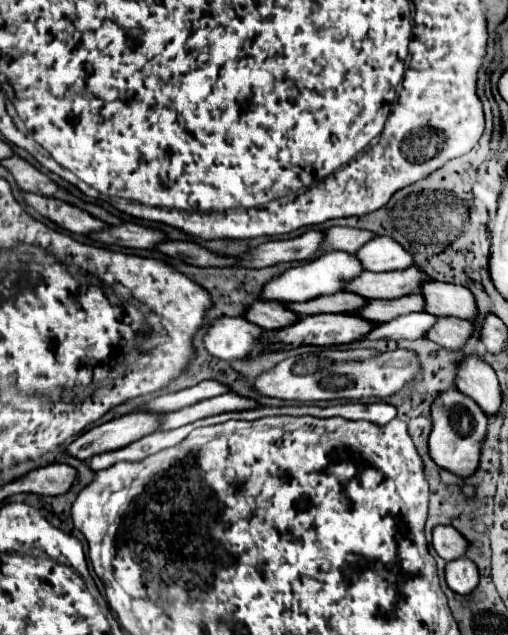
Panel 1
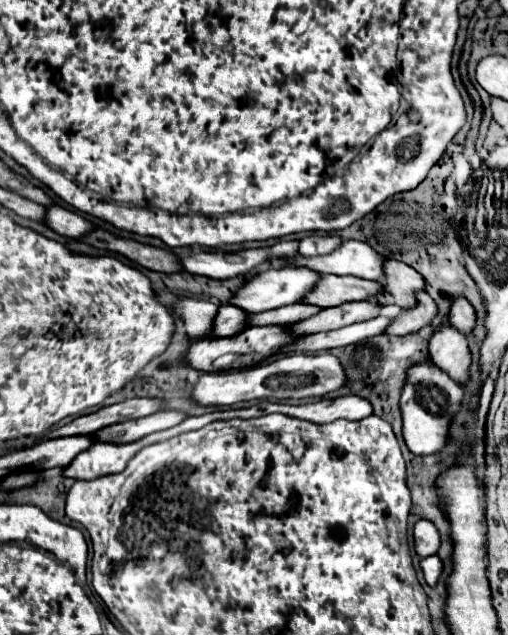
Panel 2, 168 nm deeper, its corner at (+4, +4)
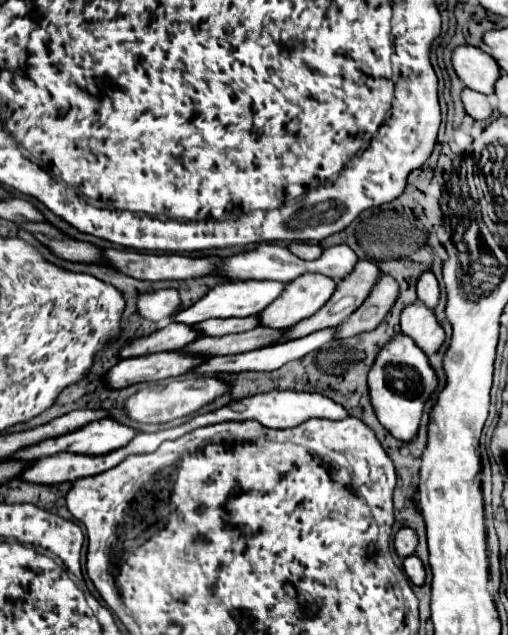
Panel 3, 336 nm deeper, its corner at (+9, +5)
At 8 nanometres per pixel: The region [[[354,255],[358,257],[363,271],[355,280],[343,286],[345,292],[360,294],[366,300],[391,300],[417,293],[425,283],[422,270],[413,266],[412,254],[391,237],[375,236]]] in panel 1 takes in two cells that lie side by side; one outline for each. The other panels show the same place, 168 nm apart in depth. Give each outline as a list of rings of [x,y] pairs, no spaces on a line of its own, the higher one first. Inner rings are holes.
[[[375,236],[355,252],[363,271],[385,273],[413,266],[414,258],[391,237]]]
[[[412,266],[385,273],[362,271],[355,280],[343,286],[343,291],[360,294],[366,300],[391,300],[419,292],[424,283],[422,270]]]

